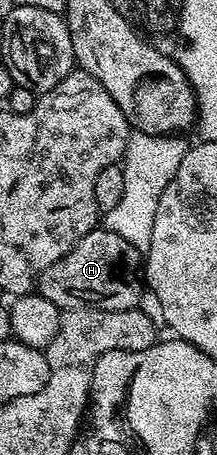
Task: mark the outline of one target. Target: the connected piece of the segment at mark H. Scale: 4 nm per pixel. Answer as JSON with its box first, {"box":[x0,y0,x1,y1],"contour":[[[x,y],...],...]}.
{"box":[35,229,143,311],"contour":[[[94,229],[85,234],[66,255],[59,257],[55,265],[43,269],[43,273],[37,279],[35,291],[62,309],[90,307],[100,311],[126,311],[140,304],[141,287],[143,291],[142,252],[137,251],[135,245],[131,245],[129,241],[123,241],[119,233]]]}

